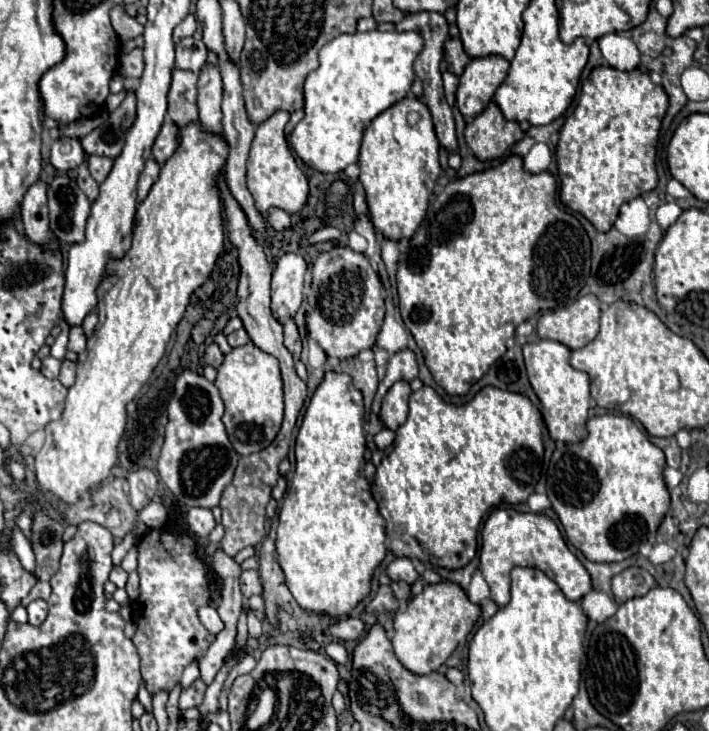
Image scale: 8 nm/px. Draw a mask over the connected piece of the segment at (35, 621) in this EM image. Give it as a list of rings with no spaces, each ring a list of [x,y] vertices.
[[[40,598],[32,600],[26,610],[28,610],[28,622],[32,626],[40,626],[46,620],[46,616],[48,616],[48,602],[40,600]]]

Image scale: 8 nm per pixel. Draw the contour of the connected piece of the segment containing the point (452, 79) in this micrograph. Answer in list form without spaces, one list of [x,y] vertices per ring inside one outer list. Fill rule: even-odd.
[[[446,70],[442,74],[442,78],[444,78],[444,94],[446,94],[446,100],[448,100],[450,106],[454,106],[454,102],[456,102],[454,100],[454,92],[456,92],[456,86],[458,86],[458,76]]]

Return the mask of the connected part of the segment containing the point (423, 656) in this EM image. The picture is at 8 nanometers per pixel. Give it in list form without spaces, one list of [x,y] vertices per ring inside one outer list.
[[[448,580],[428,584],[418,596],[410,600],[404,612],[398,612],[394,616],[396,632],[392,644],[398,660],[414,674],[430,674],[438,670],[456,650],[458,642],[470,634],[480,612],[480,606],[472,604],[458,584]]]

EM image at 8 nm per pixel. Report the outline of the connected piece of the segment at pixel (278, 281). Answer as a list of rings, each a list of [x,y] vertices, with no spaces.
[[[284,254],[276,262],[272,272],[272,312],[282,324],[300,308],[306,270],[308,264],[300,254]]]

